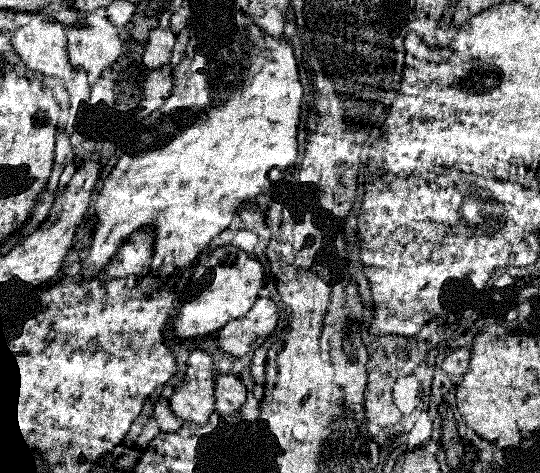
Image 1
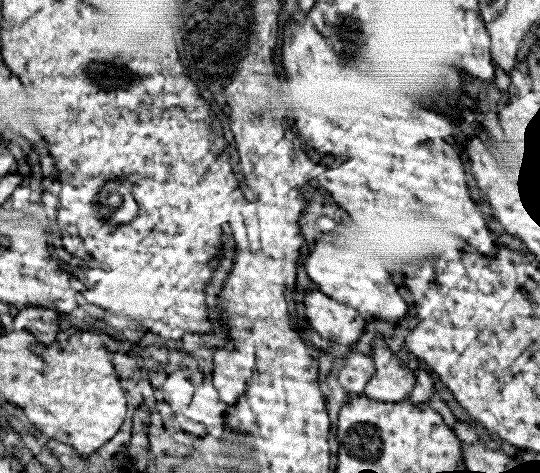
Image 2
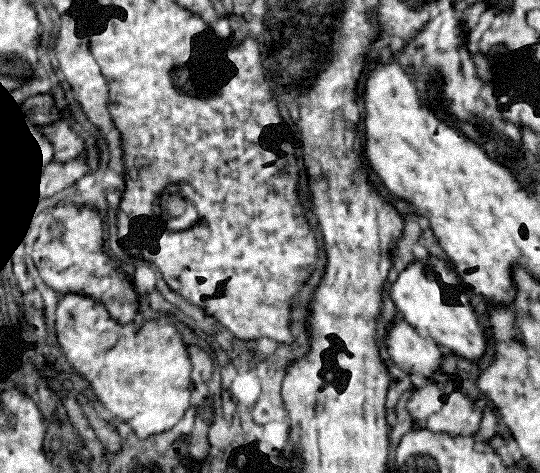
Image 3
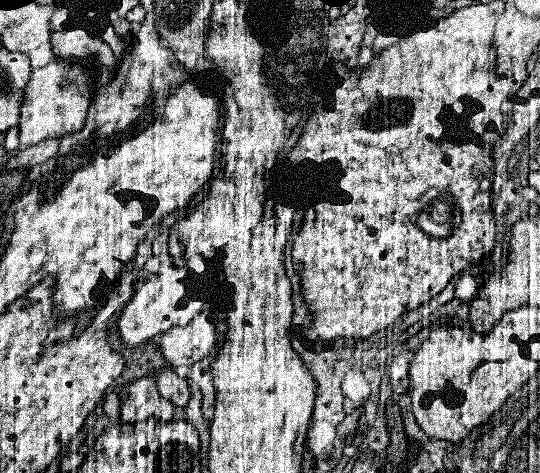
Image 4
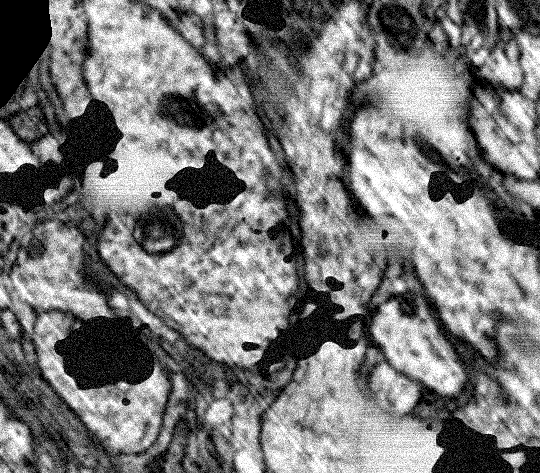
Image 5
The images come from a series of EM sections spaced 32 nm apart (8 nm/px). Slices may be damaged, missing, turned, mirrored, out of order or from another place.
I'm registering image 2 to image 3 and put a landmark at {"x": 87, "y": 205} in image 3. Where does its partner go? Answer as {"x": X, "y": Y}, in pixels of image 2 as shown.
{"x": 29, "y": 214}

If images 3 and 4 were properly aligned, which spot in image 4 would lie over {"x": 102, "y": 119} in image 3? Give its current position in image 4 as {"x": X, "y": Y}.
{"x": 520, "y": 132}

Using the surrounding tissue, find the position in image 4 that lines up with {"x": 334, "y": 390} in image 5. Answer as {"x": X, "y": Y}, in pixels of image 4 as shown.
{"x": 243, "y": 352}

